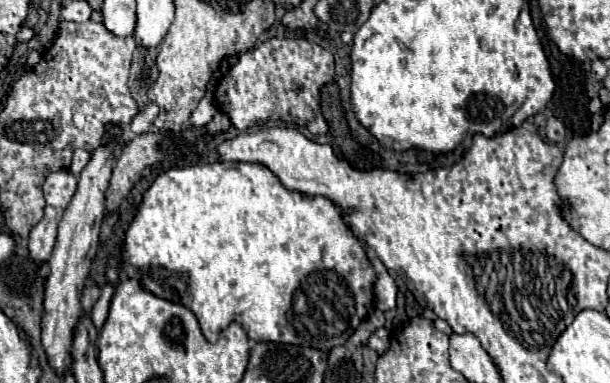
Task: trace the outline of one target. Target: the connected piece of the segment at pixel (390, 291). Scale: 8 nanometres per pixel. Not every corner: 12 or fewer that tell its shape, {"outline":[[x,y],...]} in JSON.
{"outline":[[360,239],[376,273],[376,307],[388,311],[396,307],[396,283],[388,269]]}

